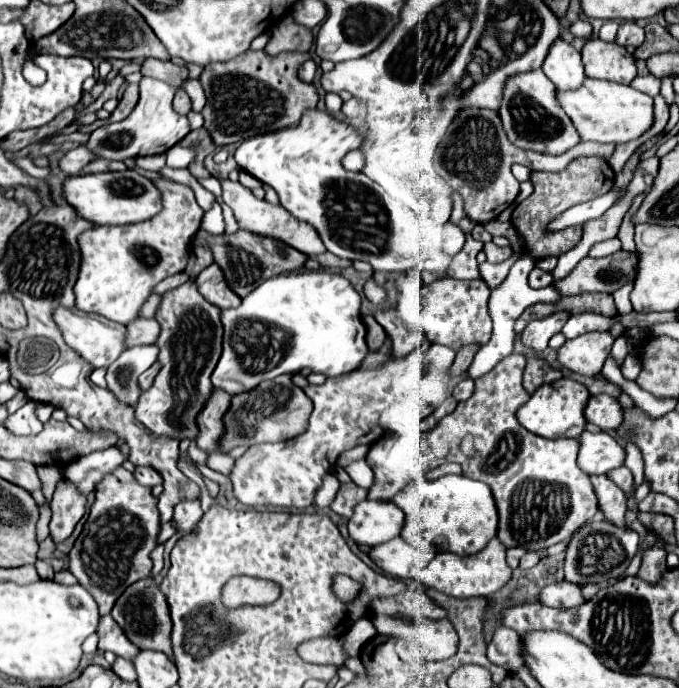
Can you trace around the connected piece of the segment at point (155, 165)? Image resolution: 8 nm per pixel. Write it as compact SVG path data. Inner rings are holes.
M161 153L161 155L151 155L151 157L137 157L135 163L137 163L137 167L159 171L165 167L165 155Z

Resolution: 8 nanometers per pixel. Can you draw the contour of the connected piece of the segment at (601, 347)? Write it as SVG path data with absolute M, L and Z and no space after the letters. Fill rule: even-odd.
M609 331L583 333L571 341L565 341L565 345L559 349L559 363L573 373L595 377L601 373L613 341L615 335Z

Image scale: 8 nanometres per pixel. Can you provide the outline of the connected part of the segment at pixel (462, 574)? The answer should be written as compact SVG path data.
M495 537L477 555L461 557L461 555L453 555L453 553L439 553L421 571L419 579L421 579L421 583L425 587L437 589L437 591L447 593L451 597L483 597L483 595L491 595L491 593L499 591L511 579L511 569L505 563L505 551L507 551L507 547L501 545L501 541Z

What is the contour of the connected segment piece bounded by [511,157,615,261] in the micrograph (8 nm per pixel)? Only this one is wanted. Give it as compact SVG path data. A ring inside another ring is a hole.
M577 157L573 159L567 169L559 171L559 173L531 173L531 183L533 183L533 193L529 199L525 199L523 203L519 203L513 211L513 225L521 231L525 243L527 243L527 251L529 255L539 261L543 257L549 255L563 255L569 249L573 249L582 237L582 226L577 225L568 227L557 233L545 233L545 225L557 217L559 213L563 213L565 209L583 203L583 201L591 201L599 195L605 195L615 181L615 173L609 167L609 163L603 157Z

